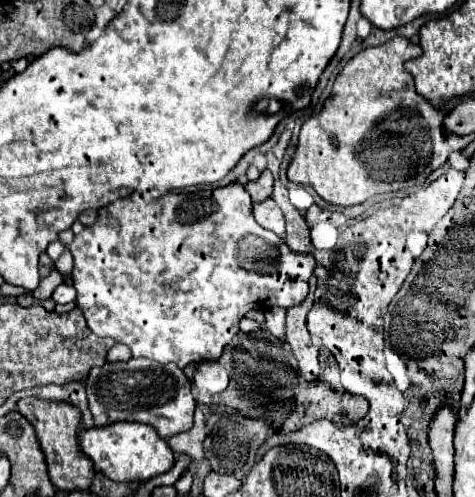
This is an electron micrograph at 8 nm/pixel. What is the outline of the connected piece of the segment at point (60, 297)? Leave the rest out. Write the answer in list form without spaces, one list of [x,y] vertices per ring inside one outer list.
[[[61,283],[61,285],[53,291],[51,297],[53,297],[55,303],[71,303],[71,301],[75,301],[75,289],[73,289],[71,285]]]

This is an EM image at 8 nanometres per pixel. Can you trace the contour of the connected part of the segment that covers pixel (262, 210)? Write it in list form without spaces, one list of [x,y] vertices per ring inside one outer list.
[[[273,199],[255,203],[253,205],[253,215],[261,223],[261,227],[277,233],[279,237],[285,235],[285,217],[283,217],[283,211],[277,207],[277,203]]]

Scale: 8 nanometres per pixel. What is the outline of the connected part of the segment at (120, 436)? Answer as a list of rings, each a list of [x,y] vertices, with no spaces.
[[[109,423],[105,427],[89,427],[79,433],[81,451],[93,461],[93,465],[113,481],[147,481],[153,475],[165,473],[173,467],[175,455],[165,439],[145,427],[145,423]]]

